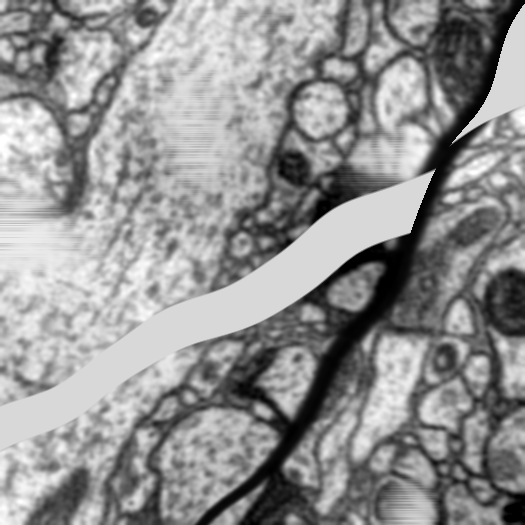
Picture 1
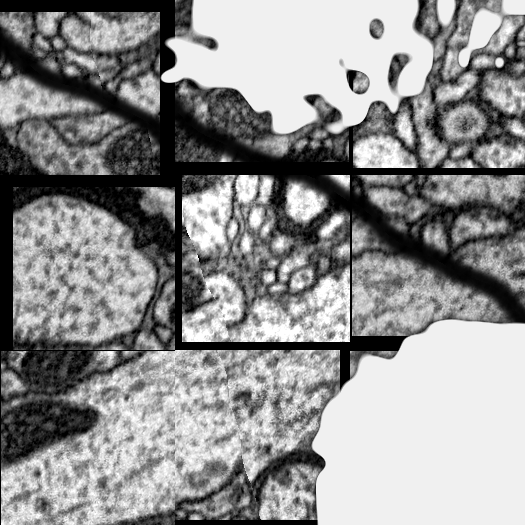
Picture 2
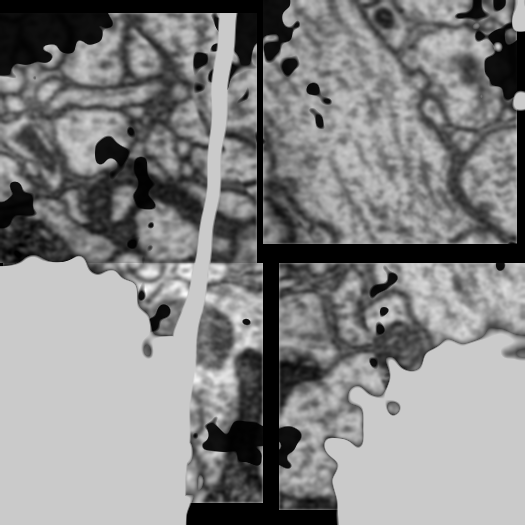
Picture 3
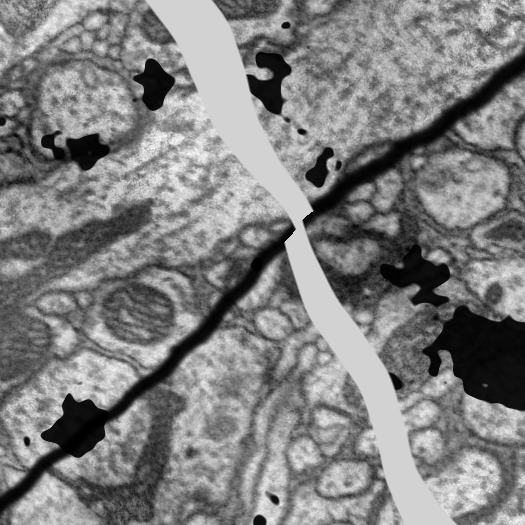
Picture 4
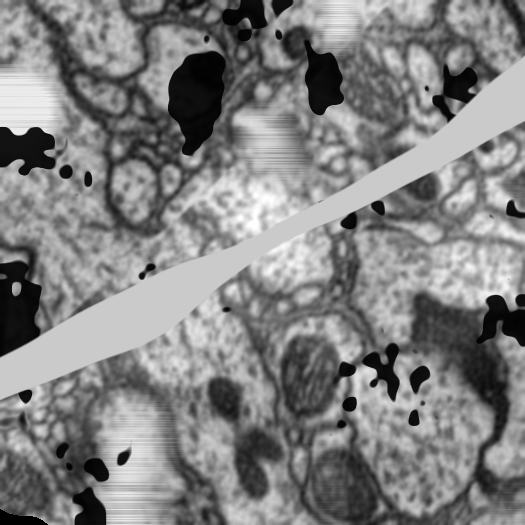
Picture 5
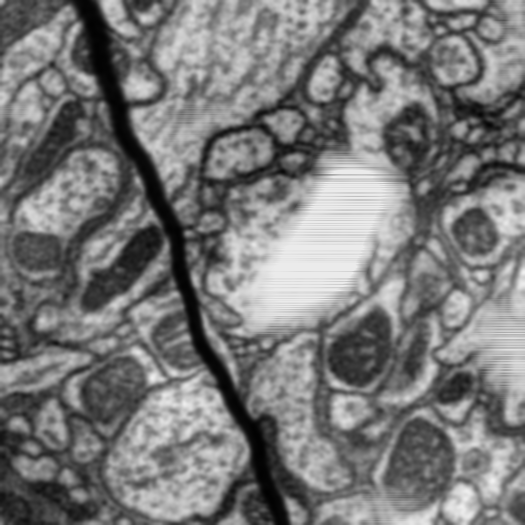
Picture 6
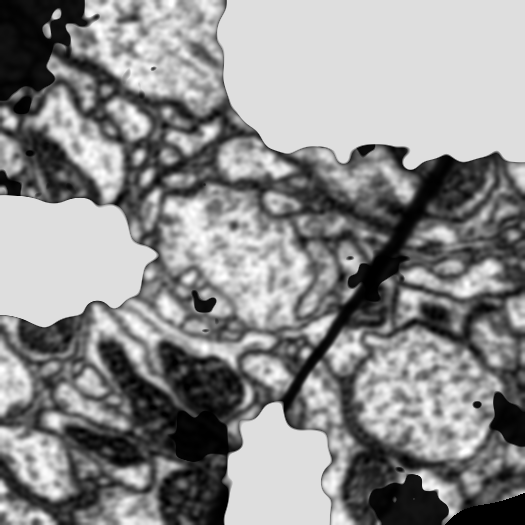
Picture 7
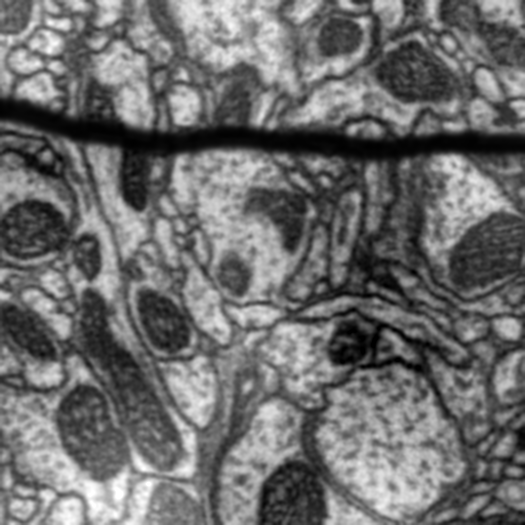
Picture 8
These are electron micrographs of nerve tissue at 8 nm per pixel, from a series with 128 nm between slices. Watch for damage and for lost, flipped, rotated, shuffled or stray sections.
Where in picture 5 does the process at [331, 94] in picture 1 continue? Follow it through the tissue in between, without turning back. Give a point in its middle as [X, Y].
[134, 183]

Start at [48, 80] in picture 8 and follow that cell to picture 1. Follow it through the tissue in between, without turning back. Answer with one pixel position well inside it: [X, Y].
[414, 13]

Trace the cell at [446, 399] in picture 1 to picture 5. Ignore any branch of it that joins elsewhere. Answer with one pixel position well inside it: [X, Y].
[425, 70]

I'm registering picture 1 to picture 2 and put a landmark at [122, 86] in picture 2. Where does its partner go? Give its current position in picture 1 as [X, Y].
[455, 422]

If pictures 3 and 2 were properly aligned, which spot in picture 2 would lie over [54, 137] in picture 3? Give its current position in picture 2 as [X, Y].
[402, 137]

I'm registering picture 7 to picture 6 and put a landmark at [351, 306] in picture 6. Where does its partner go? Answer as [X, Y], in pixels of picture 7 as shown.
[189, 341]

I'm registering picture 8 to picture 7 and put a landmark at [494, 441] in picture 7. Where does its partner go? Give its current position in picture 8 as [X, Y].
[424, 517]

